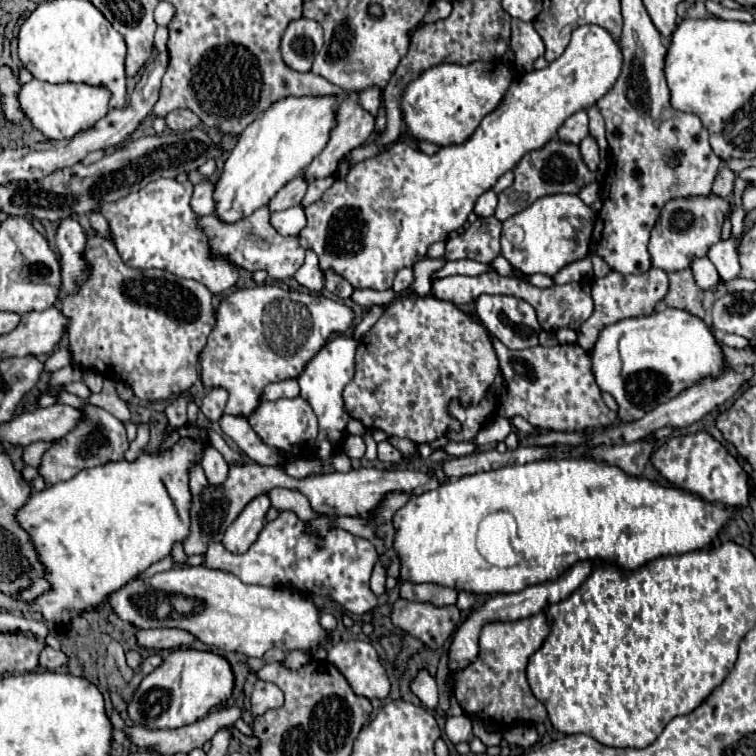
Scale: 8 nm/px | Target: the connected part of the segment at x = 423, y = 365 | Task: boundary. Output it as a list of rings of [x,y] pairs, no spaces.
[[[409,295],[391,301],[383,317],[359,339],[355,365],[355,377],[343,391],[347,413],[367,429],[381,429],[387,435],[405,437],[415,443],[437,439],[447,429],[457,431],[459,423],[447,413],[451,399],[459,399],[463,405],[475,405],[499,375],[491,331],[453,303],[441,301],[433,295]]]

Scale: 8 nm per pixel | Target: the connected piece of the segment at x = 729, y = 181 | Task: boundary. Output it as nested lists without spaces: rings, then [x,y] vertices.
[[[721,167],[713,183],[713,193],[719,197],[729,197],[733,191],[733,181],[735,181],[735,173],[729,167]]]

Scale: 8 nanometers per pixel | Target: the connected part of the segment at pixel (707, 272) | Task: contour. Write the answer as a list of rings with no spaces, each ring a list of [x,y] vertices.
[[[695,259],[691,263],[691,271],[695,277],[695,283],[701,291],[709,291],[713,285],[719,283],[719,273],[715,269],[715,265],[709,259]]]

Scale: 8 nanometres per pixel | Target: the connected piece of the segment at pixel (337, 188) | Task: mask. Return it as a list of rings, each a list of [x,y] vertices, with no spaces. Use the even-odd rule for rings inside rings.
[[[577,27],[565,53],[545,69],[531,71],[515,79],[499,109],[487,115],[483,119],[483,127],[479,127],[465,143],[441,147],[435,155],[425,155],[411,145],[397,141],[381,155],[357,163],[343,179],[337,179],[317,203],[305,209],[307,225],[299,233],[301,245],[305,249],[311,247],[317,253],[323,271],[327,267],[335,269],[353,287],[369,287],[377,291],[389,289],[399,269],[411,267],[415,259],[425,257],[431,243],[445,241],[451,231],[461,229],[479,195],[489,191],[503,173],[511,171],[525,153],[541,149],[547,141],[551,141],[569,115],[595,105],[617,81],[621,73],[621,61],[621,47],[603,27]]]

